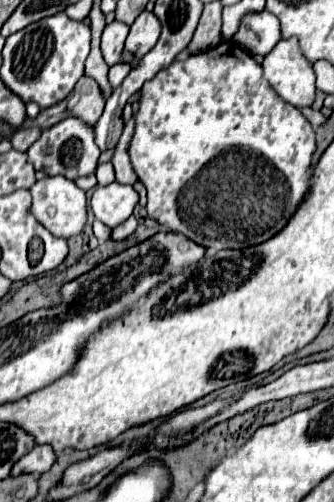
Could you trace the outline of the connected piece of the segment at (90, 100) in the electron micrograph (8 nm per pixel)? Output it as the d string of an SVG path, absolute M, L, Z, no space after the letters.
M83 76L77 82L73 94L69 94L69 98L65 98L65 102L59 102L59 106L51 106L49 110L39 112L39 116L35 120L27 118L23 128L39 126L45 130L69 116L75 116L75 118L83 120L87 126L95 128L95 124L103 112L103 104L105 104L105 98L103 98L97 82Z

